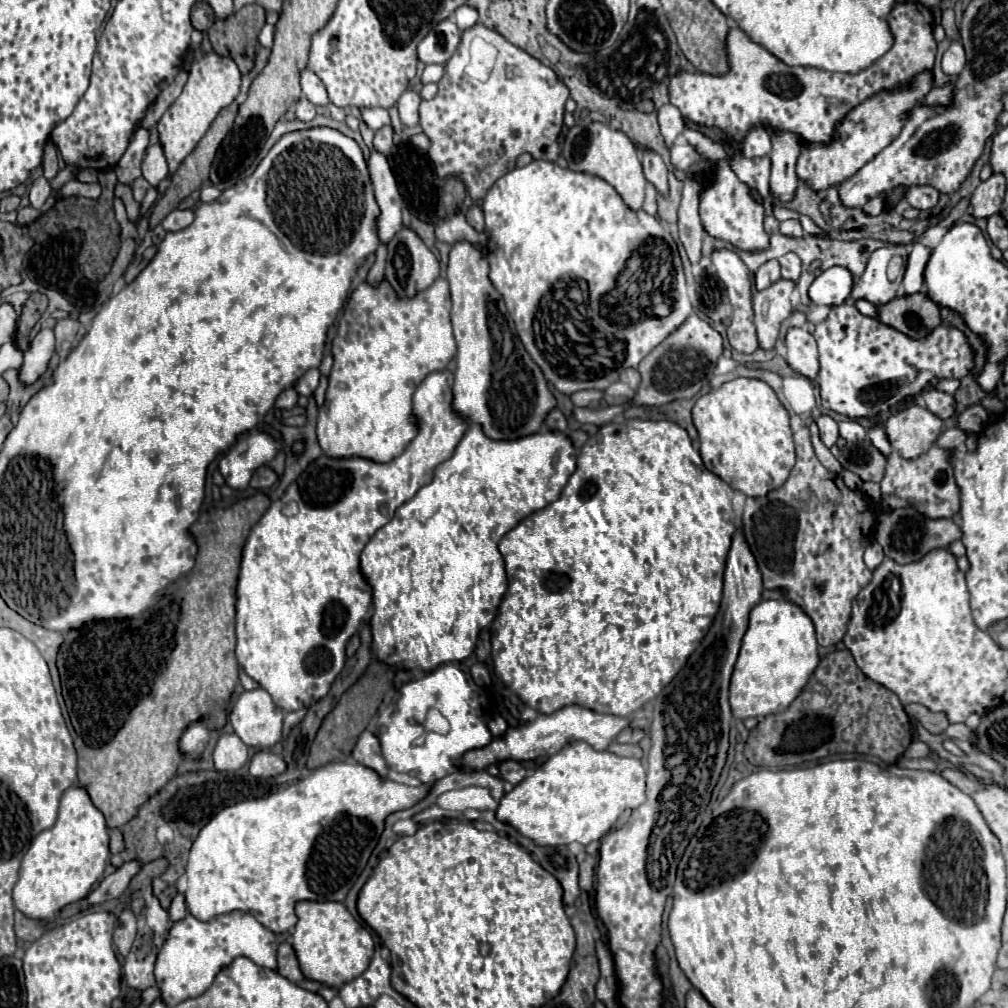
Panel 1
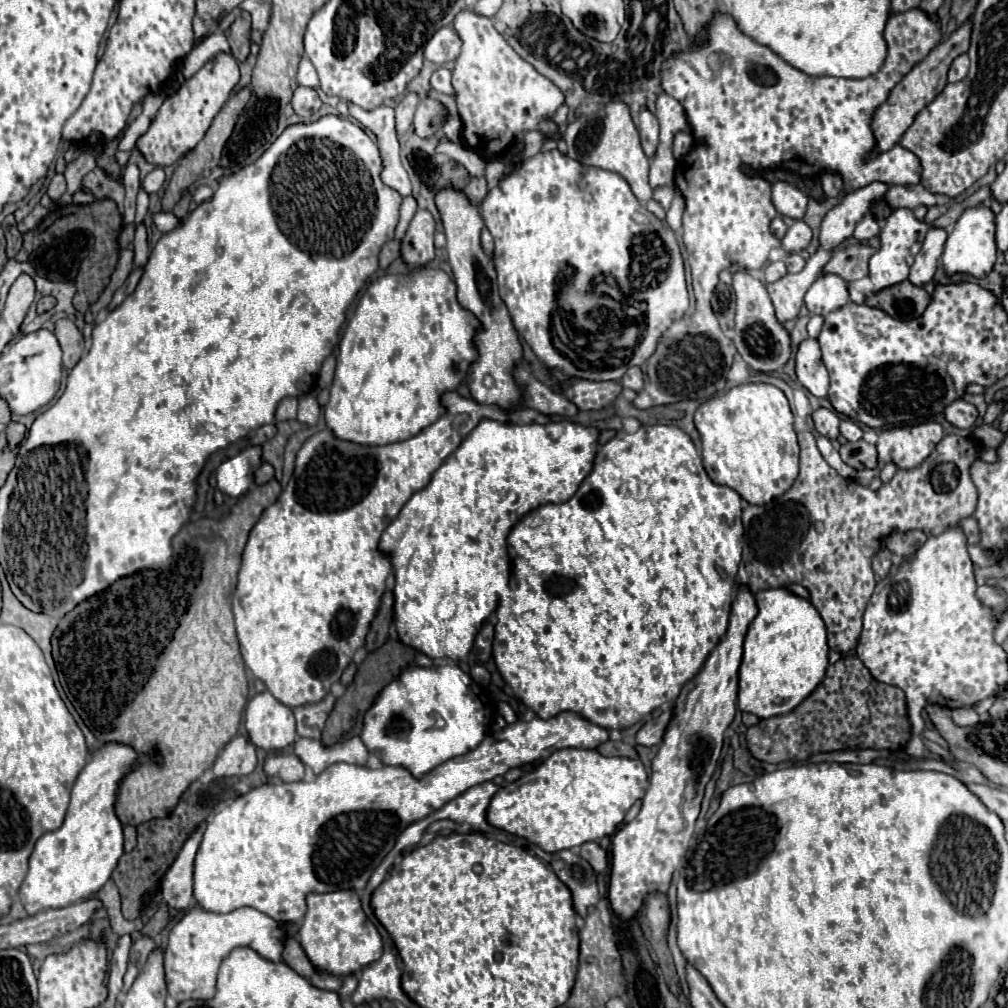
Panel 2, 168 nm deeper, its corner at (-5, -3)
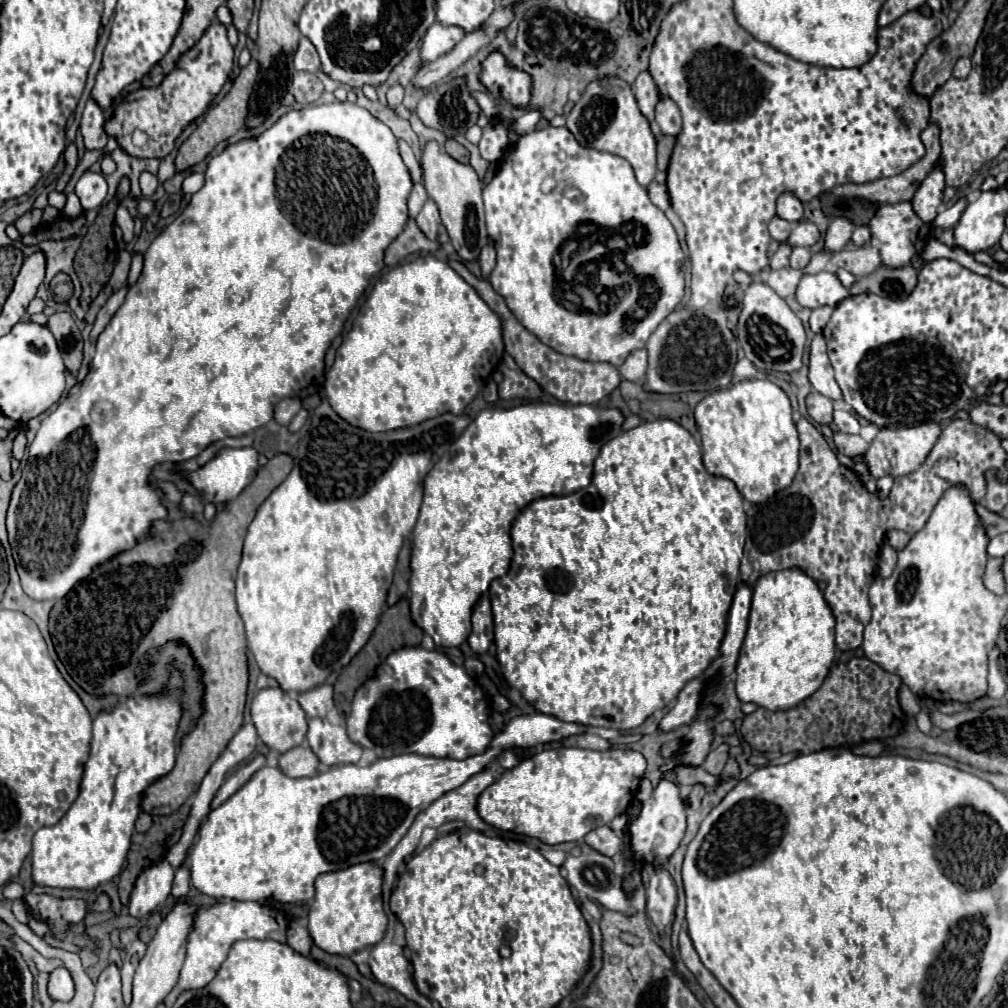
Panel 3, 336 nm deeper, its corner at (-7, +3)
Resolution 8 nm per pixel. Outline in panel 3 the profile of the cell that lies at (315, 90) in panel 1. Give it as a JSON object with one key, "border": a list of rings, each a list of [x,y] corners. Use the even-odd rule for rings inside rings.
{"border":[[[302,37],[300,39],[300,47],[294,55],[294,65],[298,71],[306,71],[306,73],[316,73],[320,69],[320,59],[318,59],[318,53],[314,49],[314,45]]]}

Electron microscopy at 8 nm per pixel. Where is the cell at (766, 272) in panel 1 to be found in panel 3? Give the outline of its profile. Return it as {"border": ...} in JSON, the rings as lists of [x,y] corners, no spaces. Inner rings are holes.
{"border":[[[780,245],[780,249],[772,255],[770,259],[770,267],[772,269],[782,269],[782,267],[788,267],[788,257],[790,257],[790,247],[788,245]]]}

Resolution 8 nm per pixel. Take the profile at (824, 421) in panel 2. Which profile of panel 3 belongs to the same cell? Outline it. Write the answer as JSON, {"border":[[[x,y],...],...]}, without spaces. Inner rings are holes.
{"border":[[[810,393],[808,395],[808,399],[806,399],[806,405],[808,405],[808,413],[810,413],[810,417],[816,421],[816,423],[820,423],[820,425],[830,425],[832,423],[832,413],[834,413],[834,409],[832,409],[832,401],[828,399],[828,397],[824,397],[824,395],[820,395],[820,393]]]}

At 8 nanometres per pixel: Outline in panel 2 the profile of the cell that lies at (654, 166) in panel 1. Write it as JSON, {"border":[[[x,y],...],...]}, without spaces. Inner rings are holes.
{"border":[[[646,107],[640,111],[638,131],[640,131],[640,137],[642,137],[642,149],[644,149],[644,153],[648,157],[652,157],[656,147],[658,147],[658,119]]]}

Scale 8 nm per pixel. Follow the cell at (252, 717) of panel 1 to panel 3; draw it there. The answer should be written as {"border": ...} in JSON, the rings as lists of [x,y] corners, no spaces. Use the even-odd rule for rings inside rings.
{"border":[[[280,687],[276,689],[260,689],[258,695],[252,701],[252,723],[258,731],[258,737],[274,751],[284,753],[296,745],[302,743],[306,735],[306,715],[296,699],[292,699],[286,691]]]}

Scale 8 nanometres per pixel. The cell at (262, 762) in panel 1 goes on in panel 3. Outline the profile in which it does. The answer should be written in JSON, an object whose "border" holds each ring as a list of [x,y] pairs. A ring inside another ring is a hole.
{"border":[[[302,745],[282,753],[278,759],[280,771],[288,777],[310,777],[318,771],[318,765],[320,765],[320,761],[312,753],[312,749],[302,747]]]}

